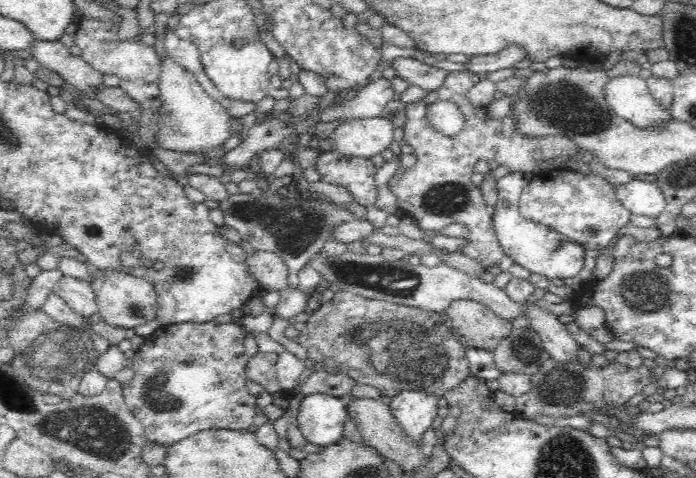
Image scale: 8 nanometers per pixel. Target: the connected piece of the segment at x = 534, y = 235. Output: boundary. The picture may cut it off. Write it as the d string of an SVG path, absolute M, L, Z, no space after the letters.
M531 172L508 173L497 180L498 200L490 210L493 213L493 227L506 255L511 256L515 264L524 267L531 273L544 276L548 280L574 279L584 269L585 248L563 234L552 230L545 224L528 220L521 215L519 198L522 190L529 185L535 176Z

